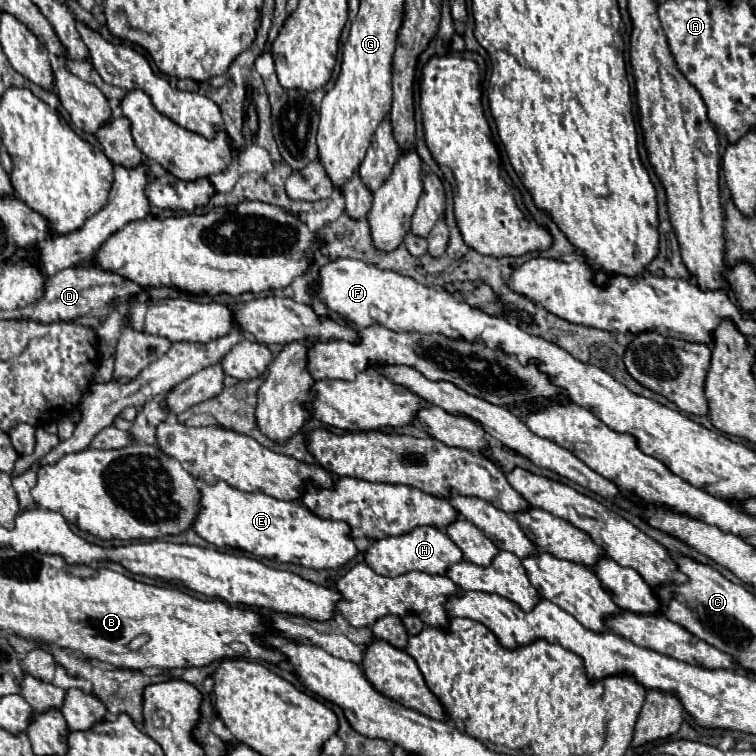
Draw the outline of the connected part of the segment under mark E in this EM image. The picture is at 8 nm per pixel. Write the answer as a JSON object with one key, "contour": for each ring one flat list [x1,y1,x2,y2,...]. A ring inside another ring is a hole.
{"contour":[[226,481,200,489,200,509,192,529,216,547,242,549,276,563,296,563,312,569,340,569,356,555,346,523,320,519,300,501,280,501,260,491,244,493]]}

